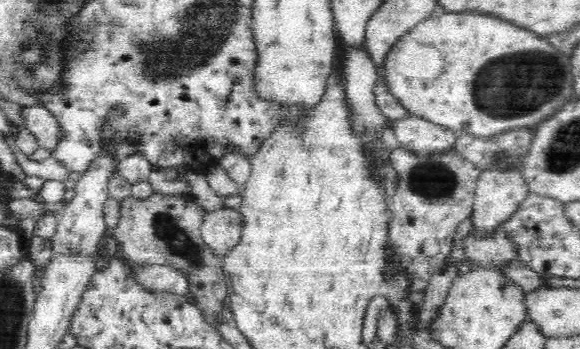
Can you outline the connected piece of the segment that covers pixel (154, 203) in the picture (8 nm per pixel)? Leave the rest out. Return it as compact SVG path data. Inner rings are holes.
M151 194L143 202L133 197L123 200L121 218L111 232L119 245L122 259L142 265L163 265L174 268L183 274L188 282L188 292L193 294L191 300L201 311L204 319L213 327L221 324L223 308L227 301L224 276L222 275L221 257L211 252L211 248L201 240L199 225L204 214L193 200L185 198L163 198Z

